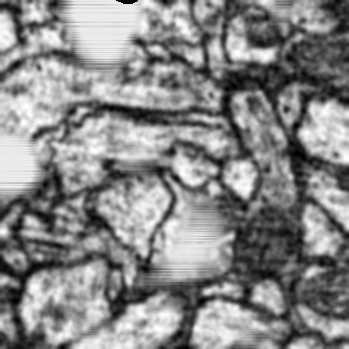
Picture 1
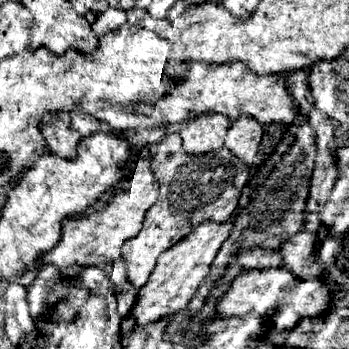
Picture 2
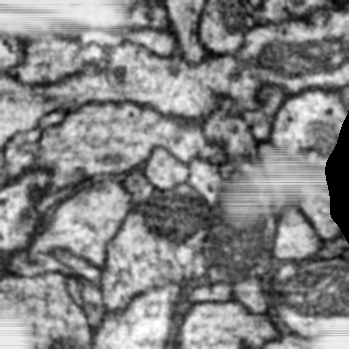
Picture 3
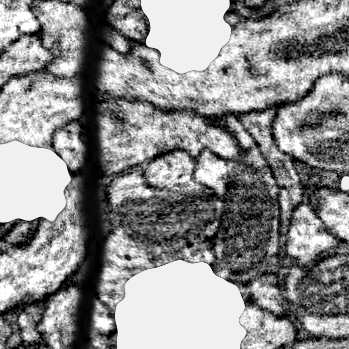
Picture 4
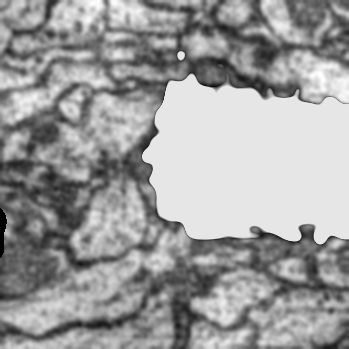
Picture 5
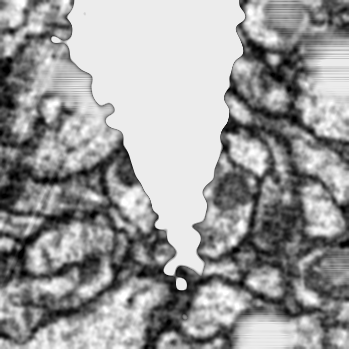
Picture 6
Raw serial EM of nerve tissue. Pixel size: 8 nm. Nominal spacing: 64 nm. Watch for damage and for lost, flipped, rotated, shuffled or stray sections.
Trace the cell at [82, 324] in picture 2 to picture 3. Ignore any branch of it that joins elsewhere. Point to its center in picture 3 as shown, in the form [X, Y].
[27, 312]

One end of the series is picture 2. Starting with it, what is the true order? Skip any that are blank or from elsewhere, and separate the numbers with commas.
2, 4, 3, 1, 6, 5

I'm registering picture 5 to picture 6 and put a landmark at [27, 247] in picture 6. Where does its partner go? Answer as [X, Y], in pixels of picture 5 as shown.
[63, 242]

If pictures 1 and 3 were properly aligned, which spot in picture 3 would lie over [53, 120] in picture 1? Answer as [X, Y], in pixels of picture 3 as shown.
[25, 124]

